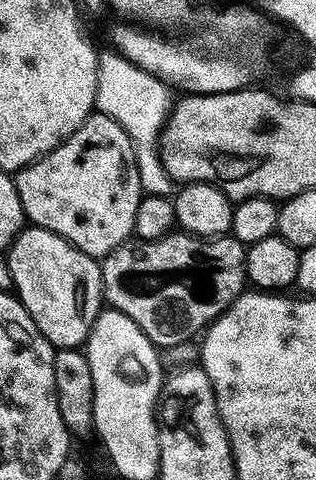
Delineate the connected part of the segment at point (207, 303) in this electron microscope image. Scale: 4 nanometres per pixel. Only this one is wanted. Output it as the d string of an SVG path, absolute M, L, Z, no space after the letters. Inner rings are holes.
M171 233L160 240L131 241L106 256L102 263L104 299L113 310L124 313L159 349L171 349L189 343L220 318L248 287L246 278L247 244L233 237L202 238L185 233Z

